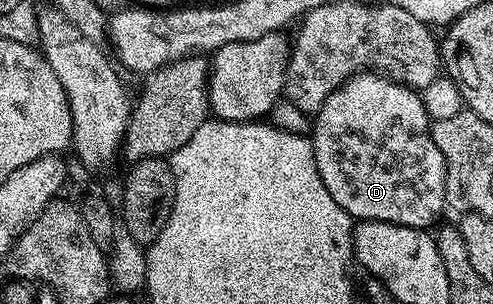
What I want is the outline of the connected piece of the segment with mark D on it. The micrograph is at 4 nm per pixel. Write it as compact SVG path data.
M380 72L353 74L324 101L314 121L310 149L314 152L318 176L322 176L326 192L334 196L334 204L353 220L389 222L415 230L428 230L441 221L440 213L444 206L446 210L450 198L448 169L442 152L438 152L438 144L434 144L426 108L412 87L395 82Z

